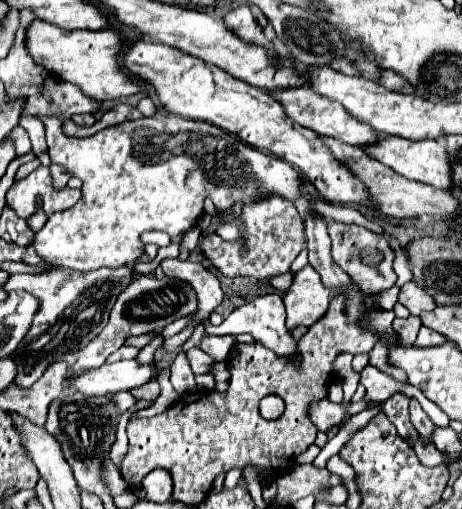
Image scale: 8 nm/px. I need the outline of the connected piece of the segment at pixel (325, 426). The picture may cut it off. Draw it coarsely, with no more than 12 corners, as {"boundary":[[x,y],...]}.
{"boundary":[[329,398],[311,402],[309,418],[319,430],[327,432],[339,424],[347,412],[365,410],[369,400],[349,406],[333,404]]}

